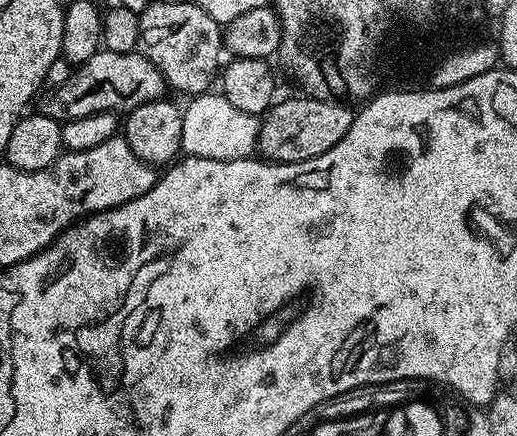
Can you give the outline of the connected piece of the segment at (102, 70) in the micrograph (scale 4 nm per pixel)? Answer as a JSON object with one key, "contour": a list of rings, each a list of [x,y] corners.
{"contour":[[[99,50],[92,58],[88,58],[88,62],[77,65],[76,70],[71,71],[68,82],[64,82],[59,88],[55,88],[49,93],[51,96],[46,100],[44,112],[45,115],[59,122],[84,118],[88,114],[96,114],[97,112],[129,114],[136,106],[144,106],[153,100],[163,99],[167,92],[168,85],[162,77],[162,72],[156,70],[156,66],[152,66],[150,59],[143,56],[141,51],[116,54],[115,52]]]}

